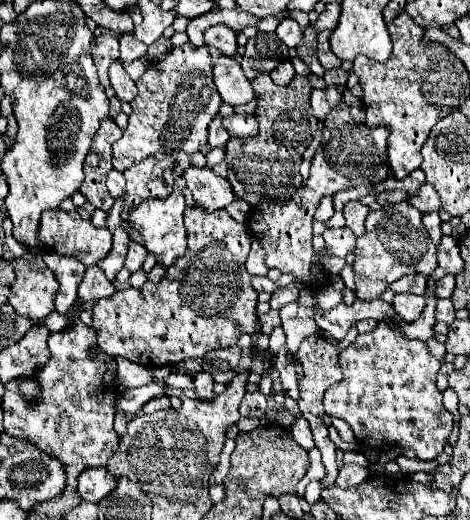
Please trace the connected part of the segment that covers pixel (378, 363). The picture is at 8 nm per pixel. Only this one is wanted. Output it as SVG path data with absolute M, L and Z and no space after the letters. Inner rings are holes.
M379 323L371 333L359 333L357 339L341 351L339 365L345 379L325 393L325 413L347 421L355 437L373 451L389 447L409 447L417 459L437 459L453 431L453 415L441 403L437 389L437 371L443 359L429 353L427 343L405 339L387 323Z

